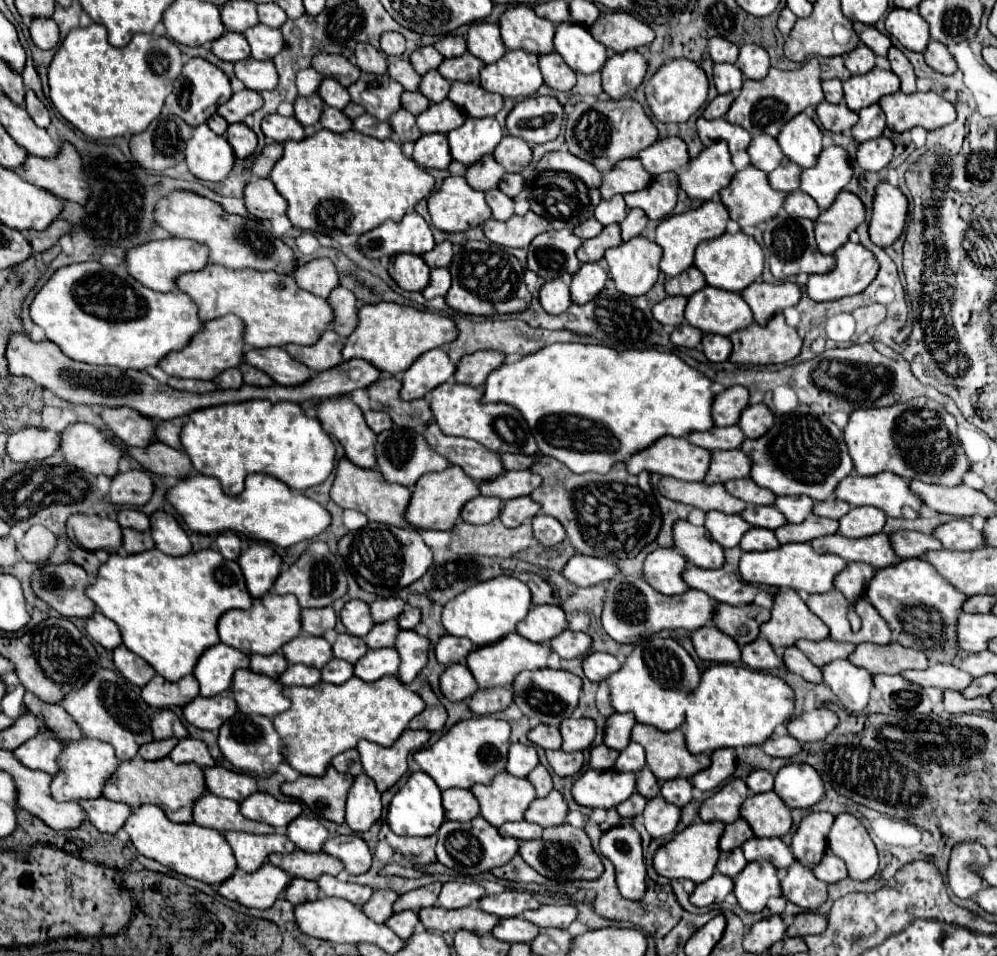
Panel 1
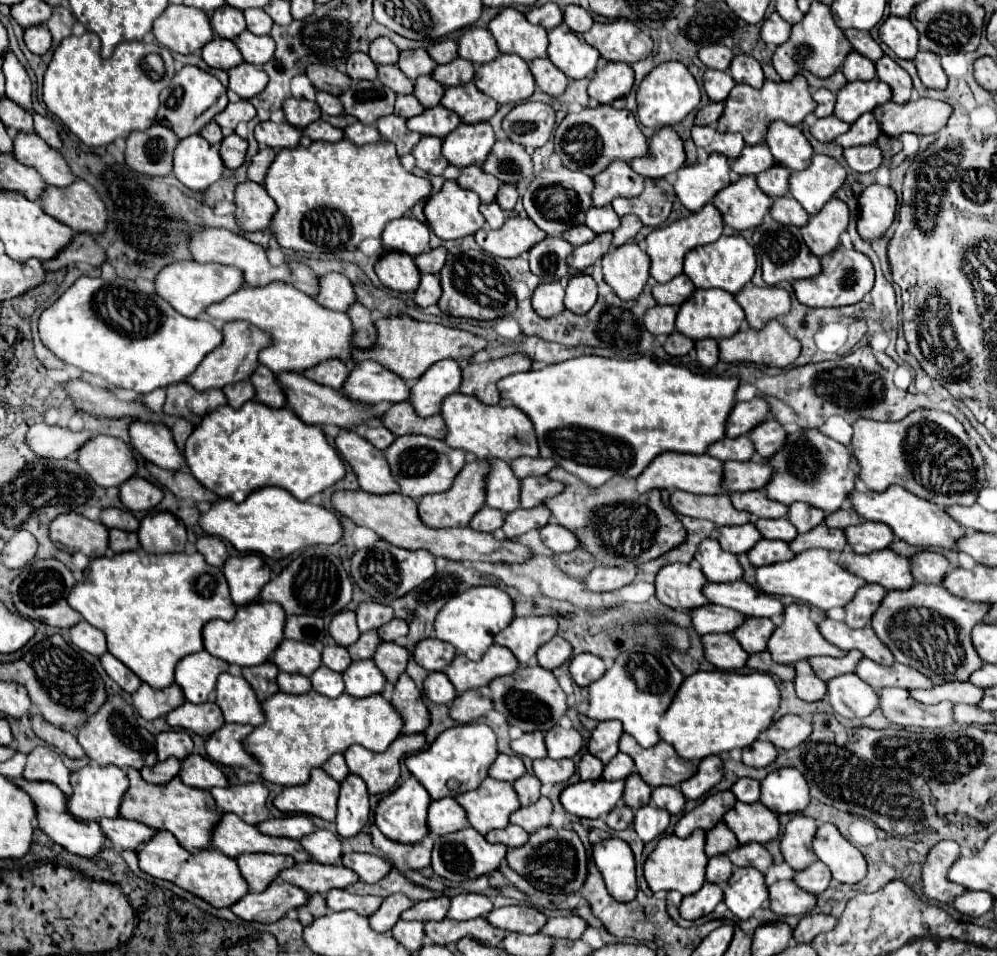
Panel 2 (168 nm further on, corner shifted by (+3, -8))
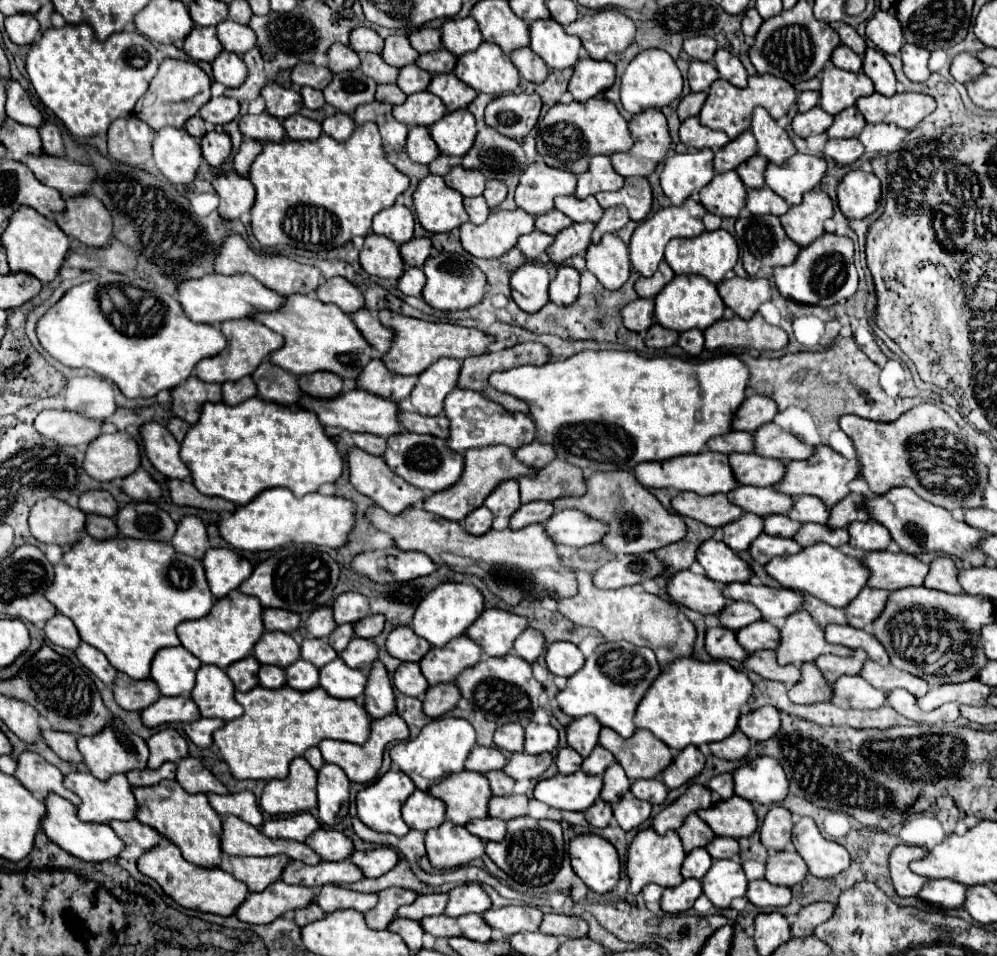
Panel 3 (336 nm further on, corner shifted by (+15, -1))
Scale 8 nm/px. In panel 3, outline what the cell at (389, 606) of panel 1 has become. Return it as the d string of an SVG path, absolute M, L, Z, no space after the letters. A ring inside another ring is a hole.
M344 592L340 594L334 604L332 604L332 610L334 610L334 620L336 624L354 624L356 620L364 618L370 614L368 610L368 600L358 594L358 592Z

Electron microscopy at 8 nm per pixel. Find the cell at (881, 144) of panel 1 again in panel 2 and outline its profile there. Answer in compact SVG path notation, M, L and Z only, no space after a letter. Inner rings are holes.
M860 145L844 149L844 157L848 167L856 173L870 173L882 163L882 151L878 149L878 145Z

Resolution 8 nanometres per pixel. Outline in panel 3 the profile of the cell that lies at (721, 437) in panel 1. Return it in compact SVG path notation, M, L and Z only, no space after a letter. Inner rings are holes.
M732 430L724 436L716 436L708 442L708 450L732 454L732 452L754 452L754 438L748 432Z

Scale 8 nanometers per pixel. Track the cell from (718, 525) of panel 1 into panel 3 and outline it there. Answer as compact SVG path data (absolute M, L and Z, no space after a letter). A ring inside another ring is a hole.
M744 514L740 520L724 526L724 542L734 550L748 550L750 544L764 532L764 518L756 514Z

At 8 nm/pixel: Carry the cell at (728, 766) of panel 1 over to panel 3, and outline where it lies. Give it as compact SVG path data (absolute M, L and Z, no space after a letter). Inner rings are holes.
M686 746L674 760L672 764L662 772L662 782L672 790L680 788L688 780L692 780L700 770L704 768L704 754L696 746Z

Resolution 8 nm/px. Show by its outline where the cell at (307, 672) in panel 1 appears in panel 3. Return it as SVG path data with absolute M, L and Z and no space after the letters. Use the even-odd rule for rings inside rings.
M262 666L258 672L258 680L264 688L280 688L286 684L286 676L280 666Z

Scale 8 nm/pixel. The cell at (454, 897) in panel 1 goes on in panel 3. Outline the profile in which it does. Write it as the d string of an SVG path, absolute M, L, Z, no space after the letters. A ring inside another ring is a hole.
M464 884L450 890L450 900L446 906L446 916L464 916L464 914L484 914L492 906L488 894L480 884Z

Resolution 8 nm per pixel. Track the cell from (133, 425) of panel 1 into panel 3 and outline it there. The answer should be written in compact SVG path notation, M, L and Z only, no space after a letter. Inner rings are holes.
M158 422L144 424L142 440L146 454L158 472L162 472L166 478L176 478L176 480L190 478L188 466L180 460L180 444L162 424Z

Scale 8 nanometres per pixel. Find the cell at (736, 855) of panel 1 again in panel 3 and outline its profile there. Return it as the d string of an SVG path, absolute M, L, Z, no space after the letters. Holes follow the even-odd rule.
M696 848L690 854L686 854L682 864L682 876L700 880L708 872L710 864L712 864L712 858L708 856L708 852L704 852L704 848Z

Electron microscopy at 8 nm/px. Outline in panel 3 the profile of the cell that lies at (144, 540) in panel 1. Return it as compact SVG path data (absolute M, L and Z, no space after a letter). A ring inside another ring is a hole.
M86 514L84 532L96 540L106 540L106 538L114 538L118 534L118 528L114 524L114 518L104 518L98 514Z

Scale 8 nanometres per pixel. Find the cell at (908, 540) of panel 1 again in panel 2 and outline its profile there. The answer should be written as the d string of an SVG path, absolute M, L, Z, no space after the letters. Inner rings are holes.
M920 551L920 553L910 557L910 569L912 569L912 575L914 575L916 581L940 585L942 577L950 569L950 563L940 553Z

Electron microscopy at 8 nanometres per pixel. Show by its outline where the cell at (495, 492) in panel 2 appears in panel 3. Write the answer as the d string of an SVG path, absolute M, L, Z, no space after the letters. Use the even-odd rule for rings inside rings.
M506 480L504 484L500 484L492 492L492 496L488 496L488 500L484 502L484 506L488 506L494 516L510 518L522 506L516 480Z

